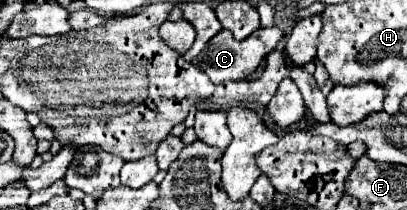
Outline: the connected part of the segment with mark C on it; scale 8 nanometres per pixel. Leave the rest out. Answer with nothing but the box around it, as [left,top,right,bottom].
[202,26,284,84]

